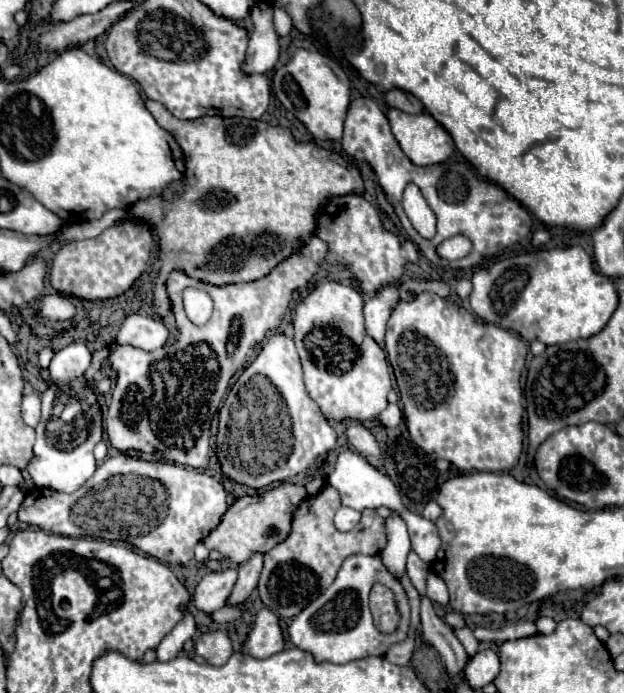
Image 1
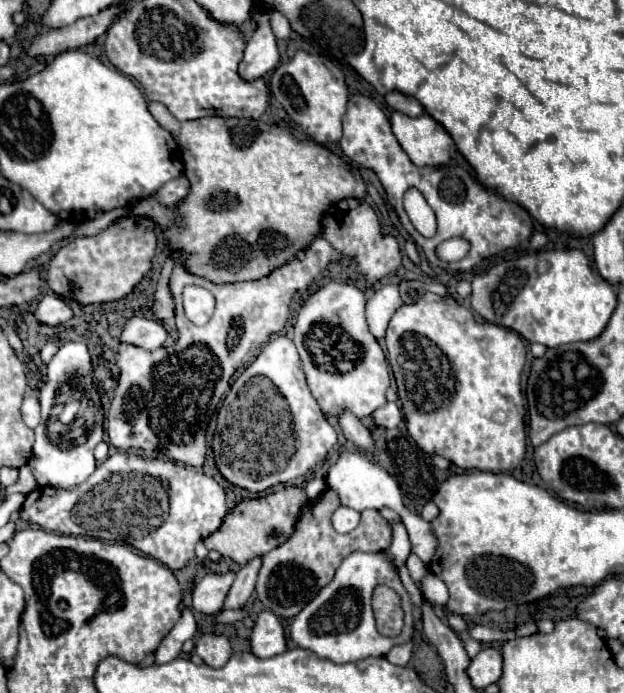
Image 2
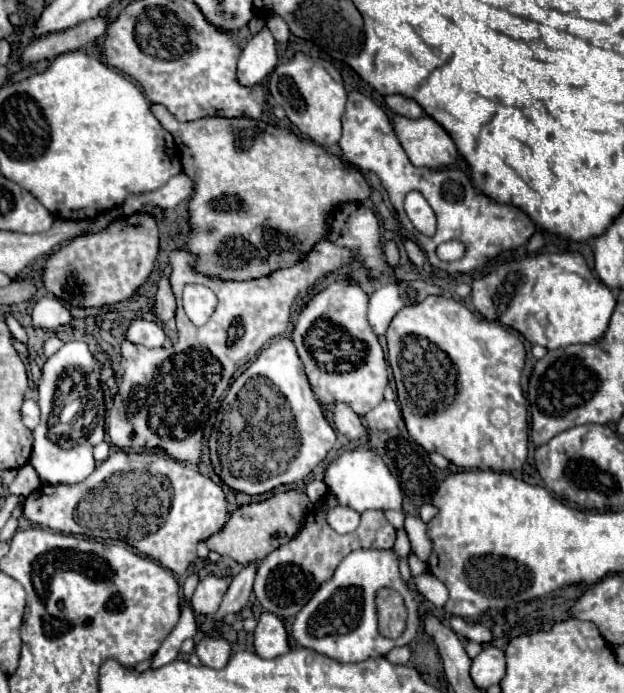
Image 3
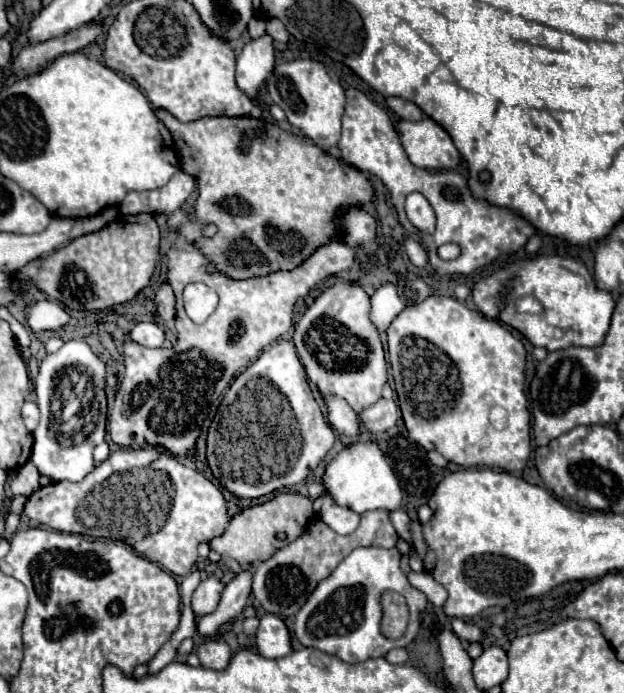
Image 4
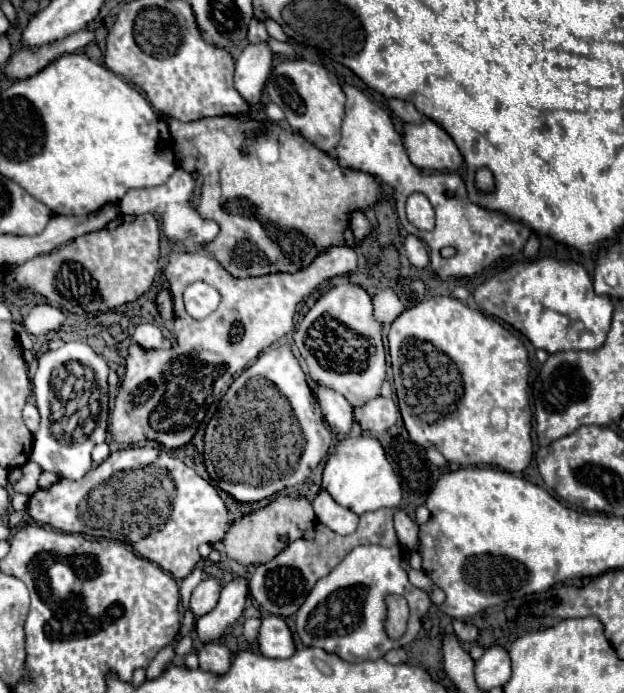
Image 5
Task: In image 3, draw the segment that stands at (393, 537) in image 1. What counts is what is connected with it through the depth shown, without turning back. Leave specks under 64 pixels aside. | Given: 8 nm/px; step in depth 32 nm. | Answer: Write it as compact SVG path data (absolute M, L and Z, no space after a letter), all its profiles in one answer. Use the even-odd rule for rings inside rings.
M398 530L398 532L396 532L394 550L398 552L398 556L408 556L408 554L410 554L410 540L408 540L408 536L406 536L404 530Z

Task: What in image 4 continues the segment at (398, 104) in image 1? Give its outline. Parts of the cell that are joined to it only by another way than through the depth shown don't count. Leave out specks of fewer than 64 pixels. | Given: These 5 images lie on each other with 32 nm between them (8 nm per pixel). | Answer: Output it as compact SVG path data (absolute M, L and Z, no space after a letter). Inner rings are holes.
M388 98L386 100L390 110L394 114L398 114L402 120L412 120L412 122L418 122L424 118L422 110L414 104L414 102L408 102L408 100L402 100L402 98Z

